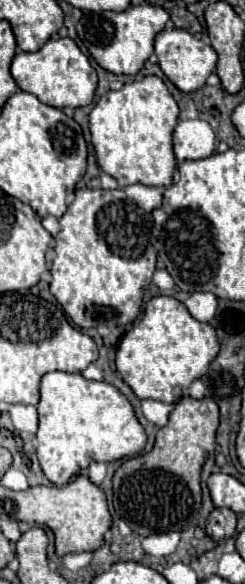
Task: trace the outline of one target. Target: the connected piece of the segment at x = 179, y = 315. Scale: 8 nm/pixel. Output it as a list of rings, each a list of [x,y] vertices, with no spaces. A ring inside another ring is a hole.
[[[158,295],[146,303],[142,319],[122,337],[116,353],[116,369],[140,399],[172,405],[184,397],[194,379],[206,375],[218,355],[218,347],[220,343],[212,325],[196,321],[178,299]]]

